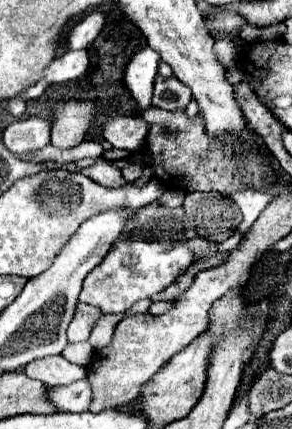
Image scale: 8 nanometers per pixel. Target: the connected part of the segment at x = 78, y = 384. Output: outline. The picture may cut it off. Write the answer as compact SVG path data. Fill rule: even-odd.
M87 379L73 381L69 385L47 389L47 399L57 407L57 411L89 411L91 405L91 385Z

